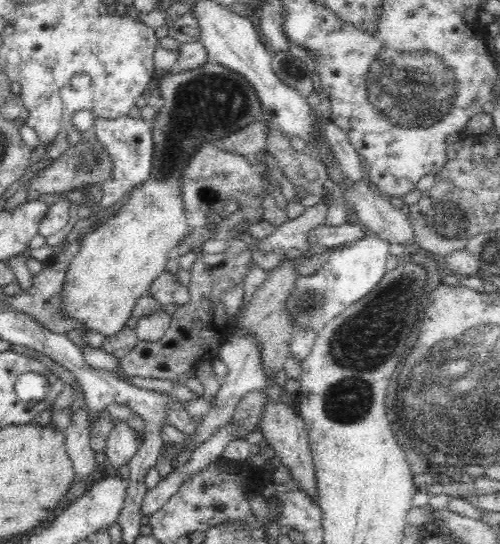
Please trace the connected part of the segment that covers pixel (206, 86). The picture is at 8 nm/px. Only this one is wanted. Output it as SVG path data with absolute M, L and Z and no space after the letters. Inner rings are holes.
M209 60L192 69L159 76L156 92L161 101L155 120L150 124L153 139L152 173L145 182L129 191L128 200L113 218L107 219L105 224L101 224L97 230L89 232L79 240L80 250L71 260L65 275L59 302L61 309L71 319L83 323L87 332L95 330L103 336L111 336L125 327L125 322L132 316L133 307L139 297L147 295L149 286L164 272L169 253L189 237L193 229L187 224L186 208L179 186L183 168L187 166L187 160L195 154L195 150L199 150L203 142L214 144L219 138L225 138L245 128L262 115L261 101L253 85L241 74Z

